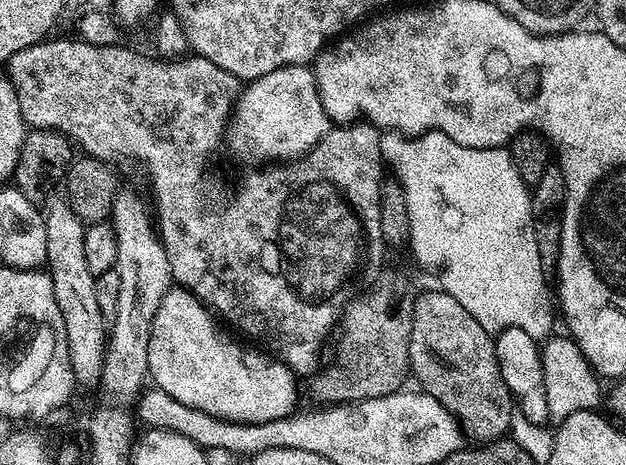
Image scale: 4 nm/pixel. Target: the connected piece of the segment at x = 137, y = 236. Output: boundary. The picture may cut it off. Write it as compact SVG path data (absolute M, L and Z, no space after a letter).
M121 191L117 195L116 201L112 204L110 223L118 242L118 254L114 269L114 276L117 276L116 309L113 310L112 316L110 312L110 331L106 336L100 386L103 386L105 392L112 397L122 400L132 395L135 397L145 387L149 379L148 351L150 350L150 330L154 322L154 314L168 289L173 287L174 281L170 262L166 258L166 250L160 245L160 238L154 227L153 217L149 213L148 216L144 213L144 204L134 193Z

